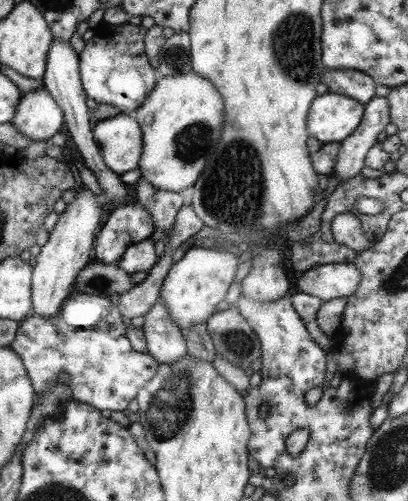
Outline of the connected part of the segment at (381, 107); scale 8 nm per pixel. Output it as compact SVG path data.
M375 96L367 104L362 123L358 125L349 137L340 142L340 155L338 163L331 177L339 177L341 182L355 177L365 167L366 156L370 149L379 143L377 137L385 127L391 123L392 117L390 101L386 97Z

